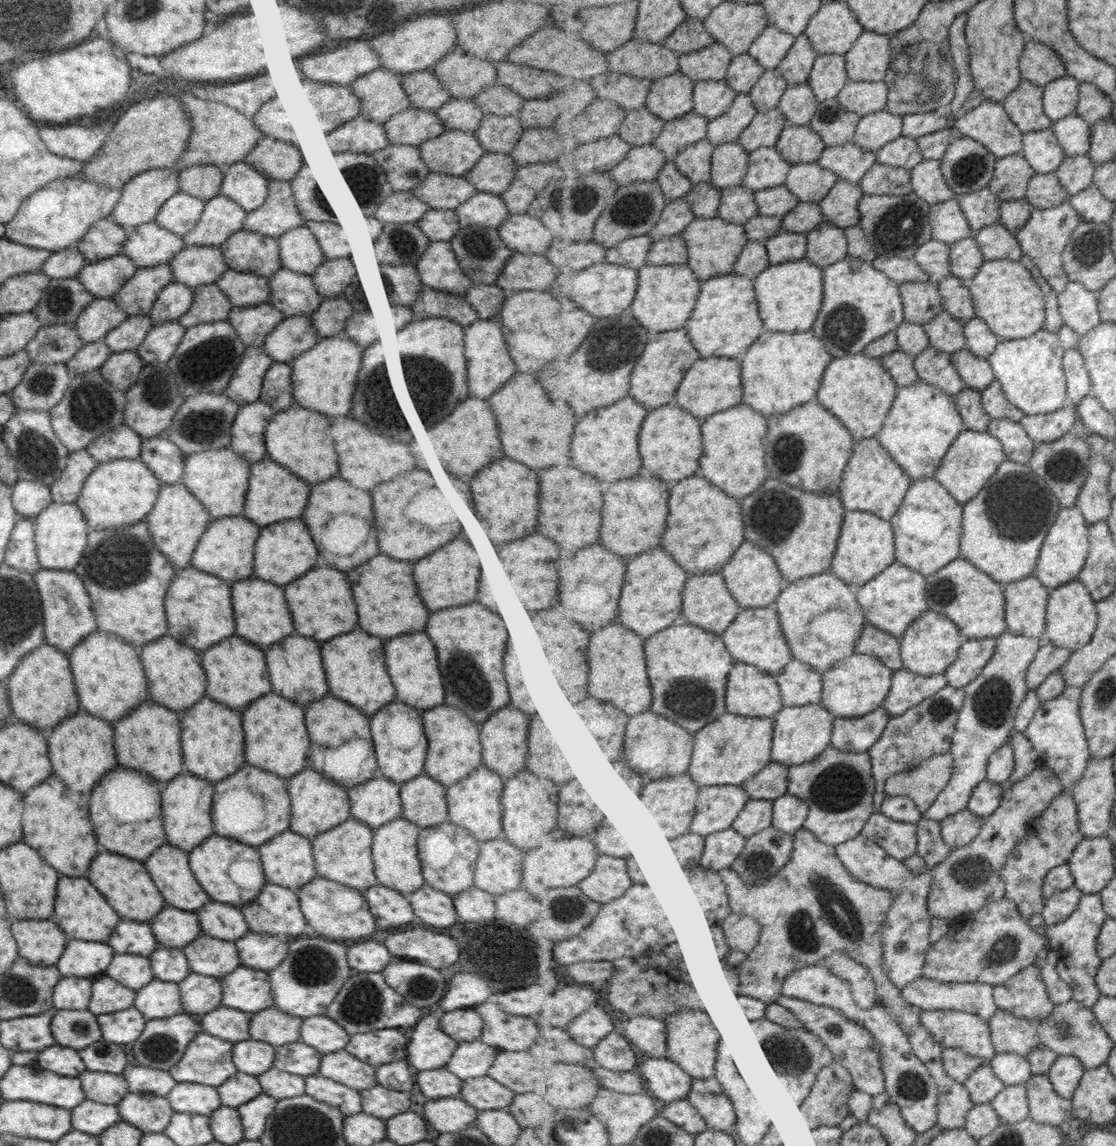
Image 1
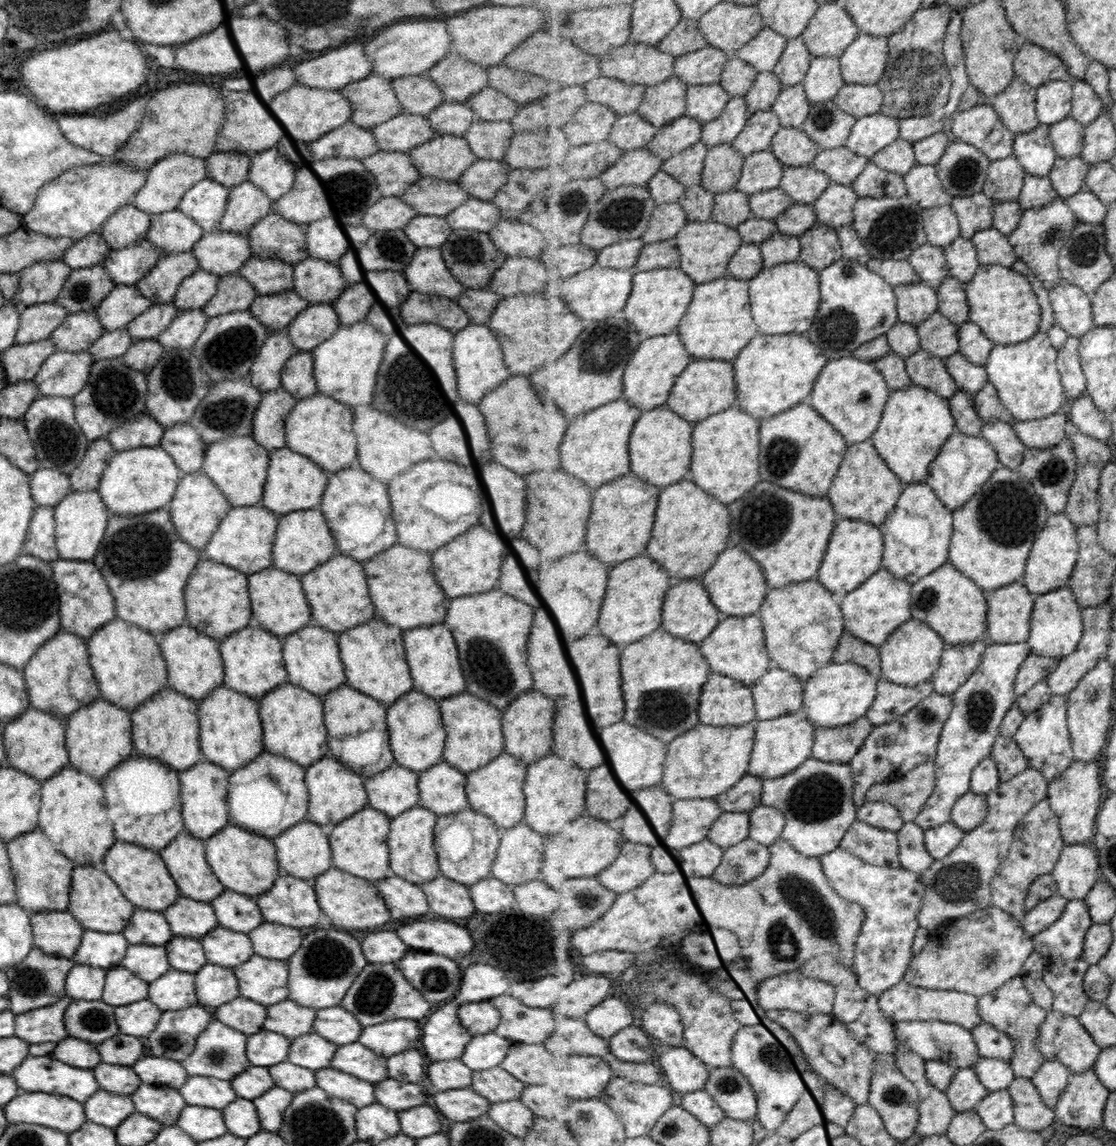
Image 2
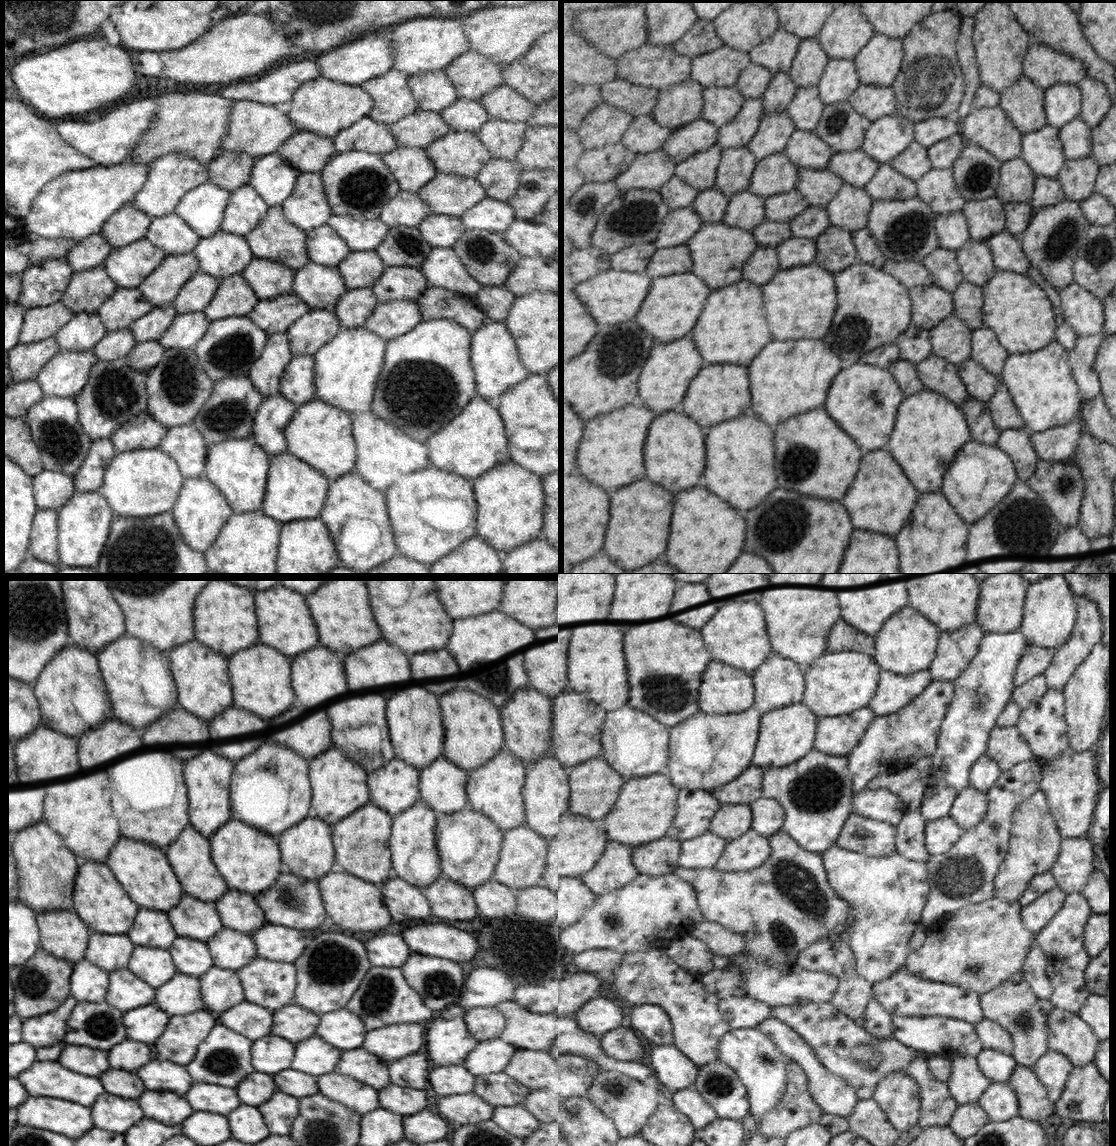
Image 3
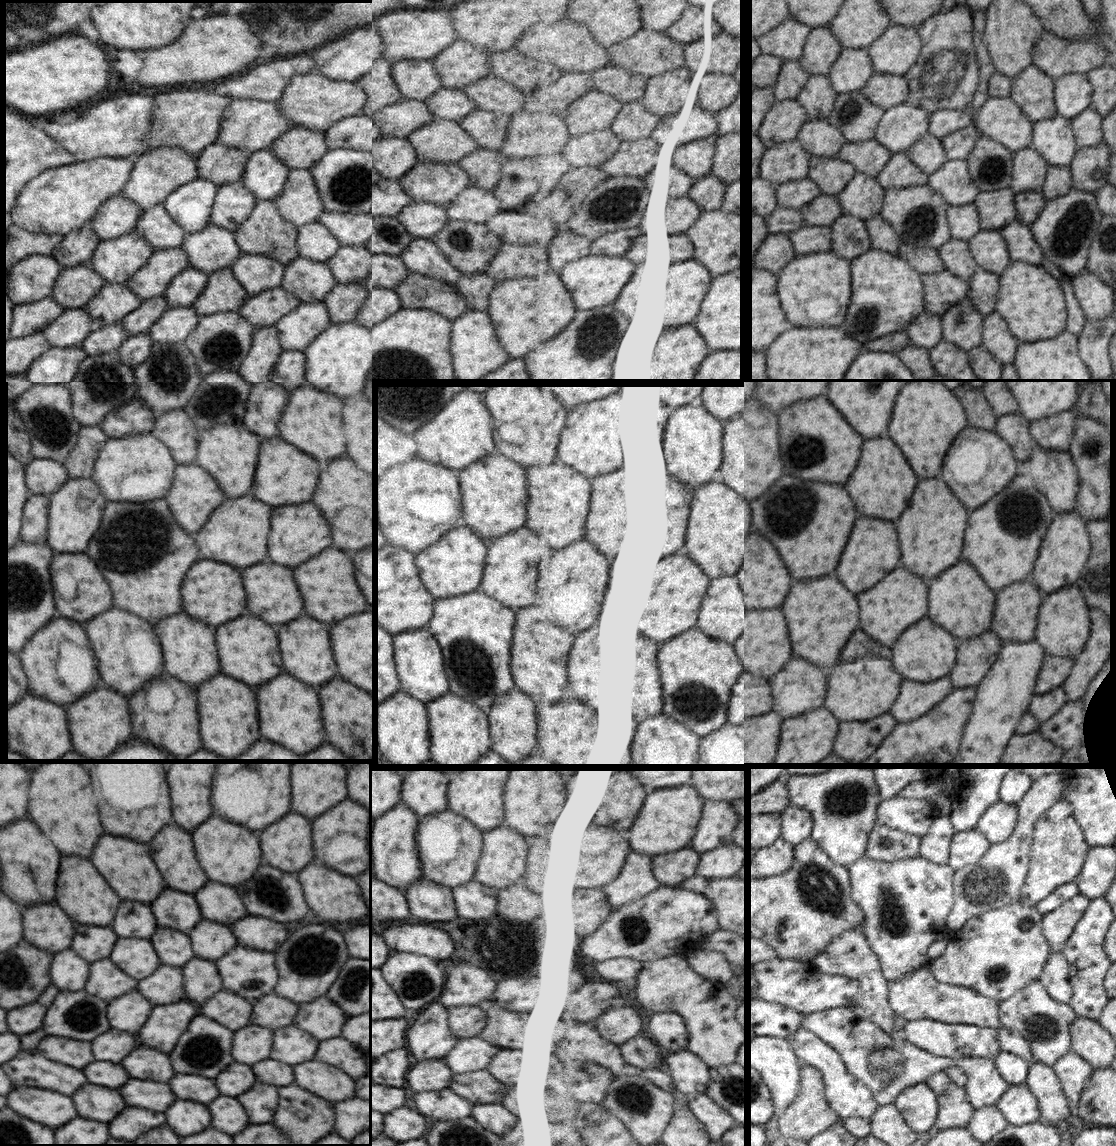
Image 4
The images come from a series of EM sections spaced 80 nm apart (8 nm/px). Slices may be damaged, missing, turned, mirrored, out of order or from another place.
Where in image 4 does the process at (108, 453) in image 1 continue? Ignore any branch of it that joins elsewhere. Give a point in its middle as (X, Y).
(135, 418)

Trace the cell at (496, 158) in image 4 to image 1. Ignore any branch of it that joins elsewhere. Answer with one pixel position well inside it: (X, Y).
(492, 174)

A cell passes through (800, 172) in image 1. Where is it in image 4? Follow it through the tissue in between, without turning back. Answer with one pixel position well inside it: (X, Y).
(832, 174)

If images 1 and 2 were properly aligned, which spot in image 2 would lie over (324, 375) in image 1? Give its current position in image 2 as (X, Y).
(341, 367)

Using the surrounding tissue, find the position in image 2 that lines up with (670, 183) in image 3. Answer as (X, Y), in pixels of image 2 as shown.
(660, 177)

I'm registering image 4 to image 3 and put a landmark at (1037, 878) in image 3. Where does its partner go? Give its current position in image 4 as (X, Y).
(1059, 886)

